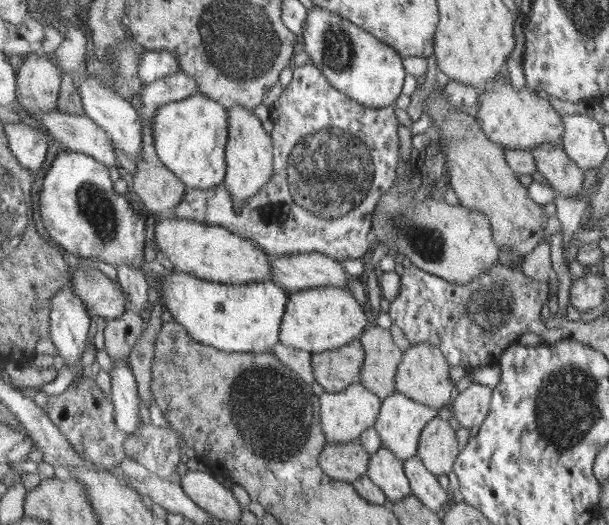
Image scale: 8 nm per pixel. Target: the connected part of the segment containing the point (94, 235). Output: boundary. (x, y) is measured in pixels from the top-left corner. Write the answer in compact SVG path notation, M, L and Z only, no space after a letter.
M61 149L44 176L40 191L40 218L50 237L66 251L86 258L85 263L91 265L101 260L116 268L125 263L141 269L148 248L145 245L145 236L148 236L145 234L145 219L141 212L131 208L128 195L115 192L113 183L109 166L101 160L85 153Z

